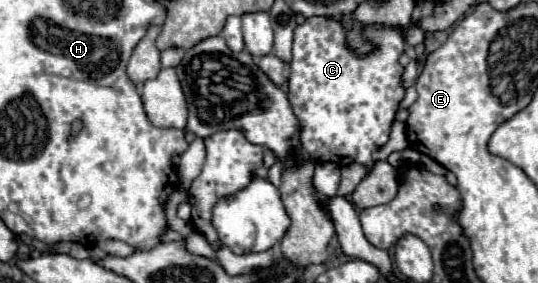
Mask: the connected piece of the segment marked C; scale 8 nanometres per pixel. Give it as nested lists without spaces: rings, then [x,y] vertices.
[[[322,16],[306,18],[306,22],[294,30],[294,58],[290,62],[292,72],[288,80],[290,82],[288,100],[300,124],[298,138],[302,150],[314,162],[334,162],[338,166],[348,166],[352,162],[358,162],[366,168],[372,168],[374,166],[372,152],[388,142],[394,114],[400,106],[400,100],[404,98],[404,88],[402,88],[404,68],[400,66],[398,58],[404,52],[405,41],[396,30],[390,30],[382,24],[362,26],[362,34],[386,34],[386,48],[380,46],[372,54],[358,56],[352,48],[346,46],[346,26],[338,20]]]

